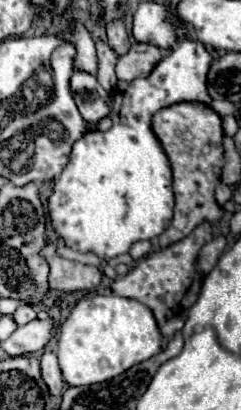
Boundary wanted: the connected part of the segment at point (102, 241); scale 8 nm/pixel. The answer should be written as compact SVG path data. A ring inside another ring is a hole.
M187 38L179 42L171 52L155 64L147 78L135 78L131 82L117 82L113 96L111 118L113 126L107 132L89 130L81 136L71 150L69 164L65 170L53 180L53 192L47 200L49 216L53 222L55 234L63 240L65 246L77 252L97 254L101 260L111 260L119 254L131 250L131 246L139 240L157 238L173 220L173 192L171 192L171 168L169 160L151 130L151 116L171 104L179 102L203 102L211 104L211 96L207 92L207 72L213 64L213 56L207 46L195 38Z

